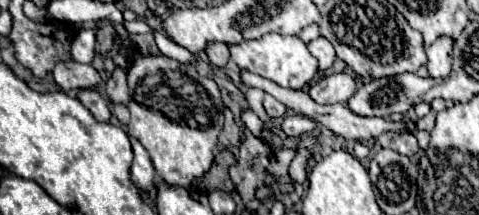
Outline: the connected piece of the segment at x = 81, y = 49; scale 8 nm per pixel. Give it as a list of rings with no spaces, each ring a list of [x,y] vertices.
[[[95,28],[81,30],[73,38],[71,54],[73,54],[75,62],[83,62],[83,64],[91,64],[93,62],[93,56],[95,56]]]

